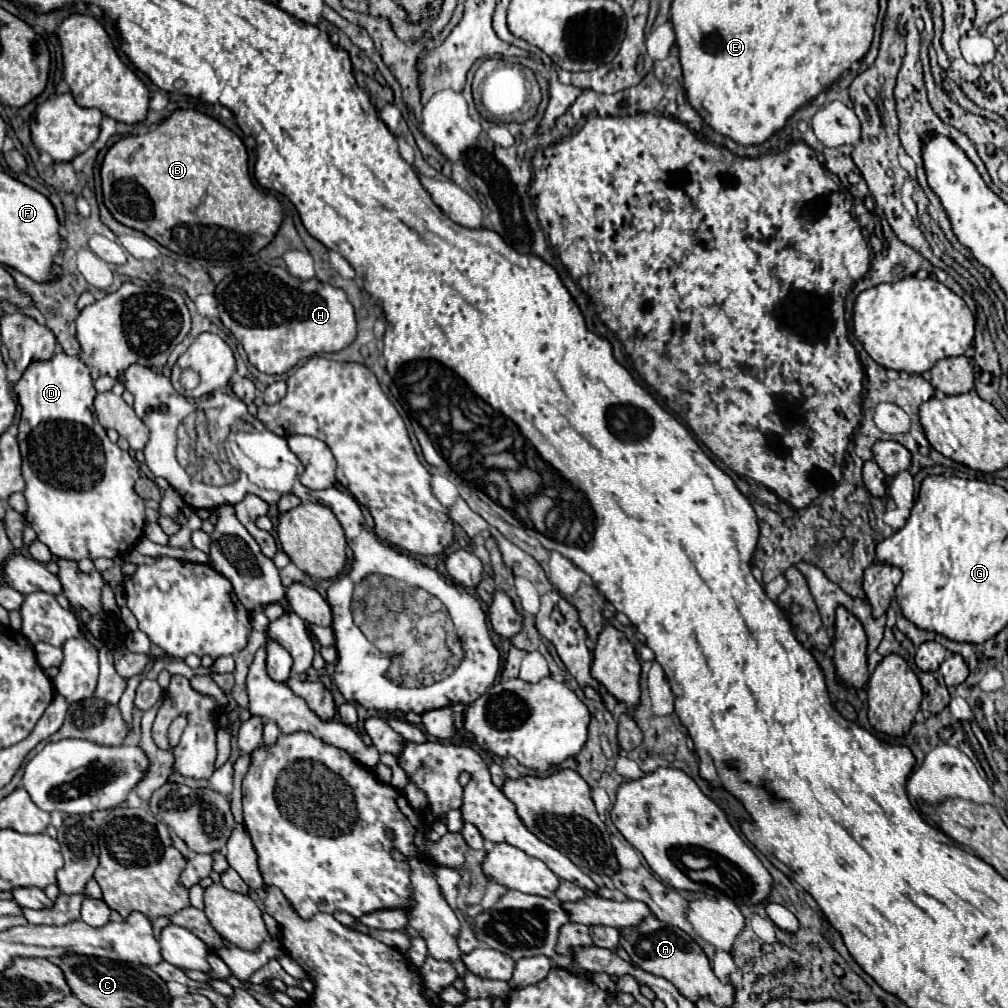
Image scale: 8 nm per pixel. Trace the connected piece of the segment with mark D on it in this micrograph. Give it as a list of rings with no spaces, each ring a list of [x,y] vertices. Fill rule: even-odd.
[[[56,353],[46,361],[32,361],[22,373],[22,379],[14,385],[14,393],[22,407],[18,443],[22,451],[22,475],[26,481],[26,521],[38,533],[38,541],[42,541],[58,559],[80,561],[88,557],[94,561],[98,557],[122,557],[136,545],[144,529],[144,499],[134,489],[140,469],[136,459],[112,443],[106,429],[94,419],[93,401],[97,392],[88,365],[66,353]]]

